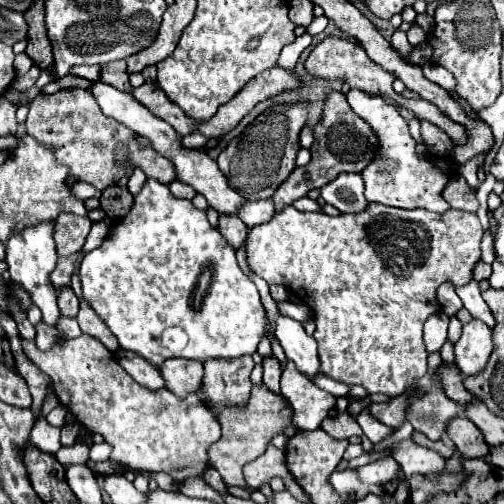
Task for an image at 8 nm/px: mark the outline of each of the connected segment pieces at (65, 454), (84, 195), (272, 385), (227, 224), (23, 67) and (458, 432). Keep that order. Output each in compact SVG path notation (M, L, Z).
M77 441L69 447L61 447L57 451L57 459L63 463L63 465L71 465L71 463L81 463L81 461L87 461L89 459L89 449L91 449L91 443L85 443L85 441Z
M75 183L73 185L73 195L77 195L77 199L89 199L89 197L93 197L95 195L95 187L91 187L89 183Z
M266 357L262 362L263 367L263 383L271 389L271 391L275 391L275 393L280 392L280 377L282 374L282 369L279 361L274 357Z
M219 215L219 227L217 229L235 249L241 247L243 239L247 235L247 227L237 215Z
M19 53L19 55L15 55L15 63L13 65L15 65L17 75L25 75L29 71L29 67L33 65L33 61L31 61L31 57L27 53Z
M467 417L451 419L447 427L447 435L451 437L457 451L463 457L475 459L475 457L485 457L489 453L489 445L483 441L481 431L477 431L477 425Z

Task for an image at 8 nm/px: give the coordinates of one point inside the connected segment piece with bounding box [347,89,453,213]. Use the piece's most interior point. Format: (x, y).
(398, 176)

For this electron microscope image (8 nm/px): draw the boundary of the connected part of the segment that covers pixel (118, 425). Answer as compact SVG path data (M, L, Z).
M87 333L77 339L63 339L51 351L41 351L33 339L21 339L21 345L25 355L49 375L55 395L73 417L89 433L101 433L113 445L111 459L133 471L169 473L175 483L203 475L209 467L205 451L221 437L221 427L197 393L179 399L165 387L161 391L141 387L117 363L115 353Z

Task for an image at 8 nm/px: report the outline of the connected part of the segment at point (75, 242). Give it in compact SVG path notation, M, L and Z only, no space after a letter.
M61 213L57 217L55 225L55 243L57 243L57 253L61 257L71 255L73 251L79 251L85 243L85 237L91 229L91 221L87 217L77 217L73 213Z

